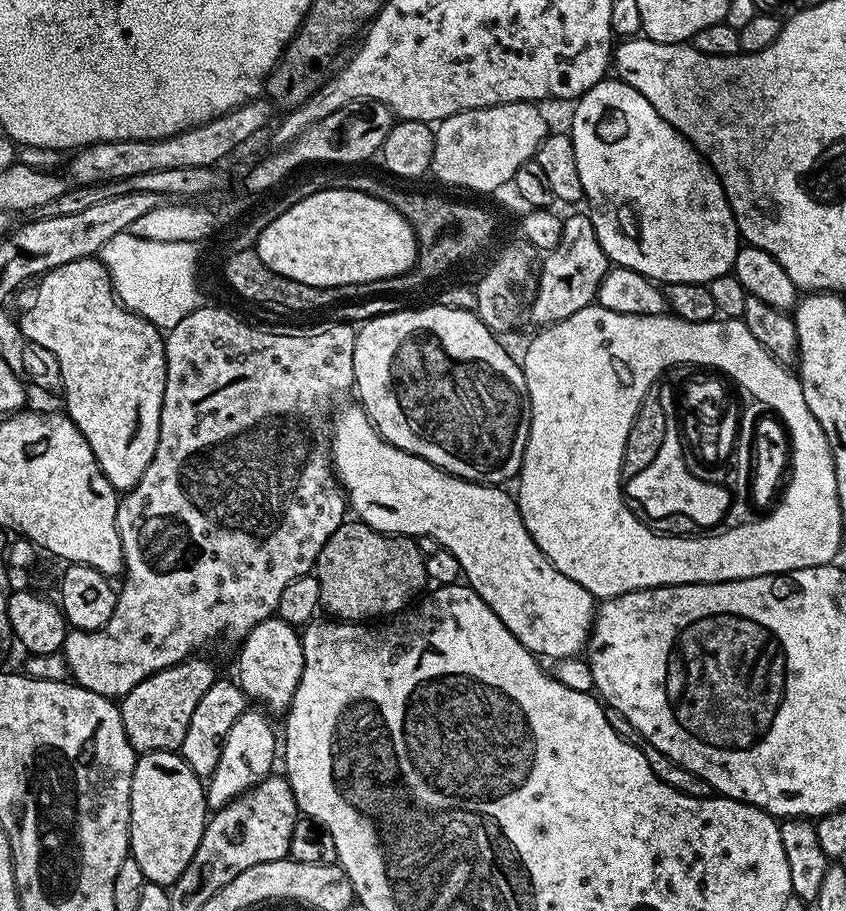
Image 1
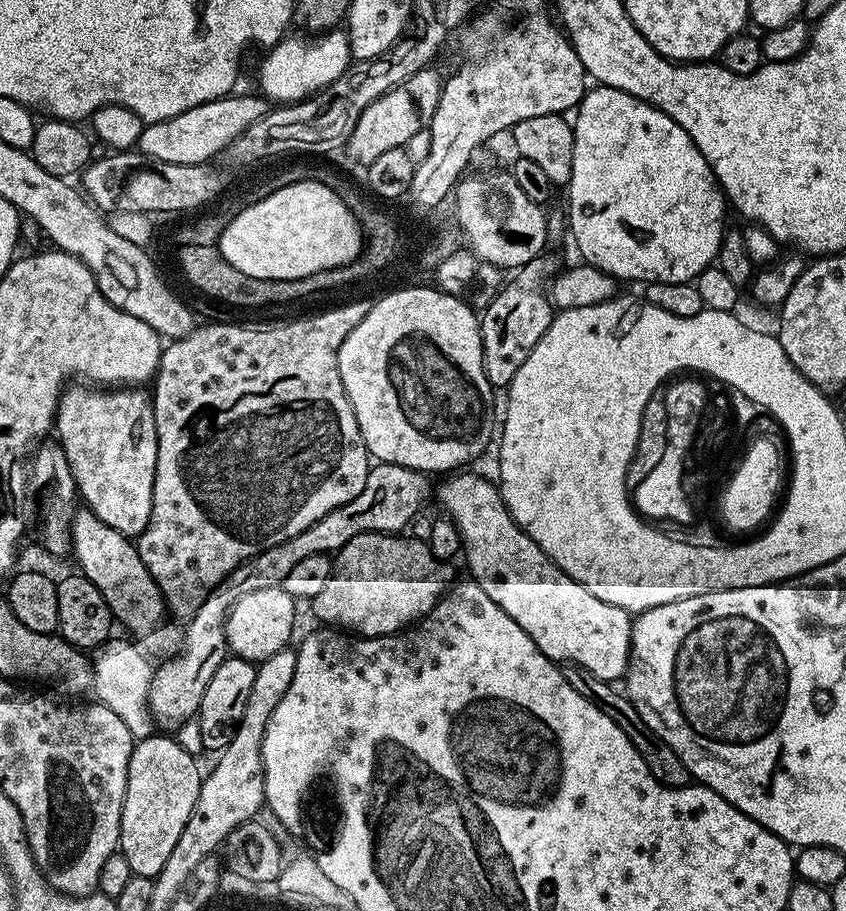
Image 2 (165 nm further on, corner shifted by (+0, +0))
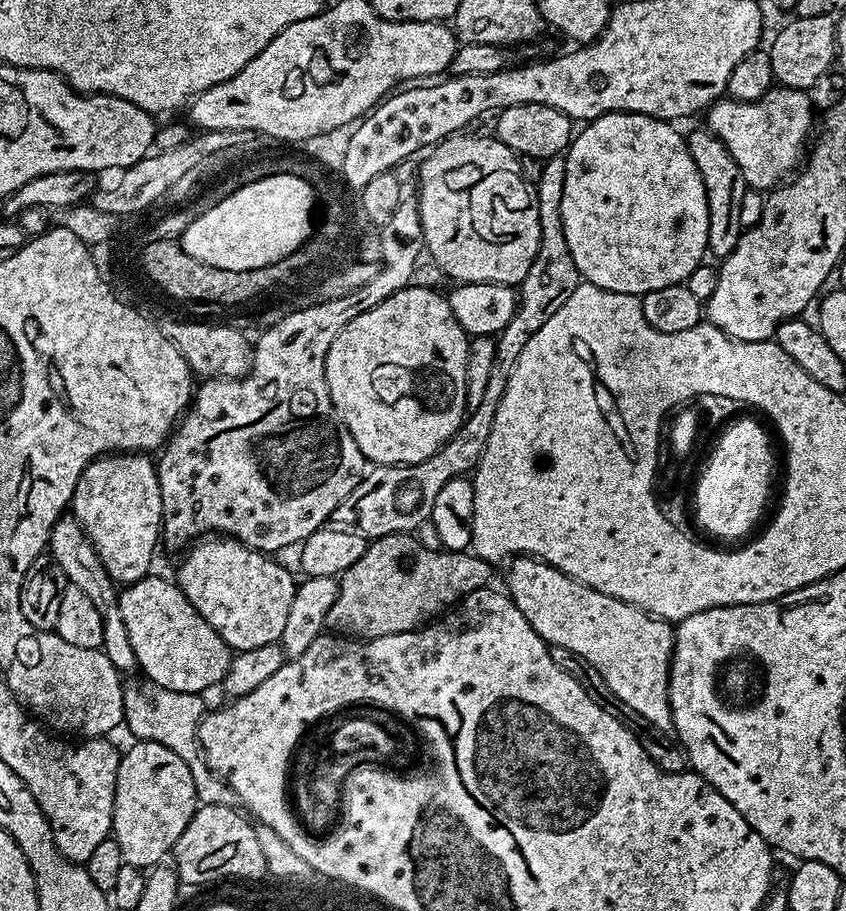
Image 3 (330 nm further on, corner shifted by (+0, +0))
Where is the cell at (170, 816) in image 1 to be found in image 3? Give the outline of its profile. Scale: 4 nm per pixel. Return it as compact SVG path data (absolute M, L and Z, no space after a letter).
M141 740L133 745L120 757L111 835L122 849L124 863L151 870L163 861L160 859L167 852L169 855L175 849L182 830L186 830L196 812L198 801L194 778L174 750L153 740Z

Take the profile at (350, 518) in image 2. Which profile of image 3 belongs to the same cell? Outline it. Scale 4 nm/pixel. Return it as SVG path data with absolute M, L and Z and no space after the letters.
M551 156L543 161L540 165L540 177L534 185L540 223L538 254L534 254L534 262L530 262L530 270L526 270L526 278L518 286L519 304L516 313L495 337L494 363L490 366L482 402L475 404L465 416L464 425L430 458L417 464L373 467L336 507L331 519L333 525L354 531L365 538L395 532L415 533L423 524L429 523L434 502L442 491L442 486L446 486L450 478L468 476L479 464L486 450L486 442L490 442L490 430L494 430L496 407L502 402L502 394L506 394L510 374L514 374L514 366L518 366L522 350L526 350L530 338L534 338L534 334L538 334L538 330L542 330L542 326L546 326L546 322L550 322L550 318L554 318L554 314L562 310L566 298L570 298L570 294L574 294L574 290L582 282L580 271L566 242L566 230L562 226L562 190L565 186L564 156Z

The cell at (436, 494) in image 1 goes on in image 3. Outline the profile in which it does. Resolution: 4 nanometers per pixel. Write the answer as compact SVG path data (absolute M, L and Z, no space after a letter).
M517 556L507 565L508 588L507 595L526 614L526 622L534 626L534 630L549 646L562 646L574 654L584 656L594 670L630 706L638 710L646 722L654 722L654 726L665 730L672 728L672 711L668 701L668 669L672 667L672 650L676 647L674 628L667 620L660 620L649 612L643 612L632 604L603 596L598 590L570 578L565 572L558 571L545 560L534 556Z

